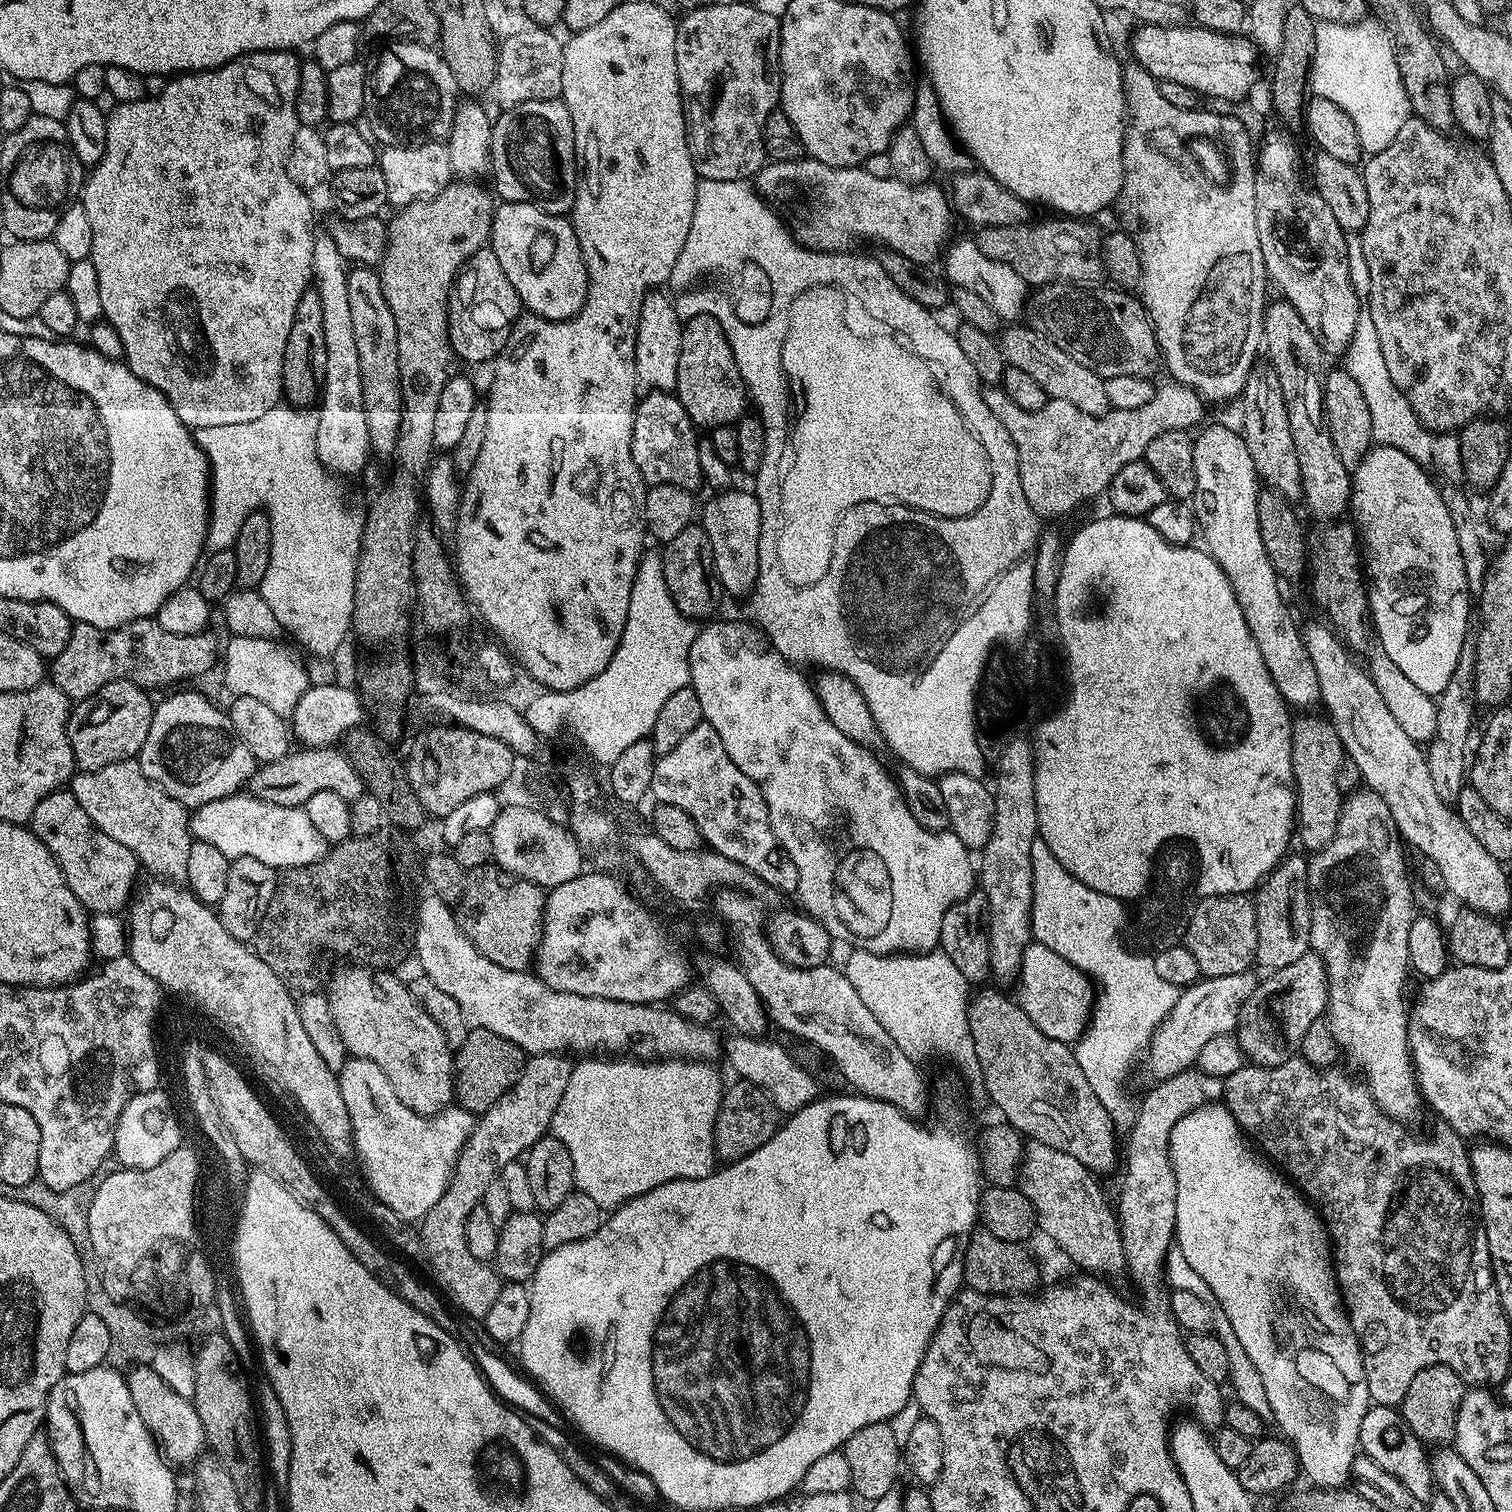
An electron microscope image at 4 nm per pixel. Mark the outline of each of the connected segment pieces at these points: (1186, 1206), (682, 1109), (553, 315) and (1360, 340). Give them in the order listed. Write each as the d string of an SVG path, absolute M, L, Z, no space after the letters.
M1209 1102L1195 1114L1184 1116L1178 1126L1170 1134L1168 1152L1172 1156L1172 1165L1176 1167L1176 1230L1174 1233L1175 1247L1182 1250L1186 1262L1191 1268L1214 1290L1214 1298L1222 1302L1222 1310L1226 1312L1239 1342L1250 1356L1251 1362L1257 1367L1262 1376L1262 1383L1266 1388L1266 1395L1273 1407L1275 1425L1279 1425L1289 1444L1296 1451L1299 1467L1313 1480L1315 1487L1320 1490L1340 1490L1352 1476L1352 1463L1360 1447L1360 1427L1362 1418L1366 1418L1366 1410L1370 1406L1368 1383L1364 1372L1364 1354L1360 1350L1360 1343L1348 1321L1344 1301L1340 1295L1340 1286L1336 1283L1336 1269L1334 1267L1334 1249L1330 1243L1327 1227L1317 1209L1298 1191L1295 1183L1289 1182L1267 1159L1259 1160L1248 1149L1249 1141L1230 1110L1223 1102Z
M584 1058L579 1062L573 1063L572 1073L570 1074L570 1083L566 1086L566 1094L562 1096L562 1102L558 1106L558 1110L552 1119L552 1126L550 1129L551 1135L556 1136L562 1142L562 1146L566 1146L566 1150L570 1150L570 1162L574 1162L574 1178L578 1181L578 1191L586 1194L586 1198L594 1198L594 1202L598 1202L598 1206L602 1210L615 1210L622 1204L627 1204L628 1201L646 1195L650 1190L654 1190L658 1186L662 1186L666 1182L674 1182L675 1180L688 1180L688 1164L692 1164L692 1168L704 1168L704 1164L708 1164L711 1173L715 1172L718 1167L718 1157L715 1150L715 1130L716 1130L716 1115L720 1109L720 1103L724 1101L724 1094L726 1091L725 1081L720 1081L720 1072L712 1062L705 1062L695 1058L635 1058L636 1060L620 1060L624 1058L604 1058L608 1060L596 1060L600 1058Z
M497 203L490 216L490 247L503 273L519 296L521 305L537 319L564 321L577 315L588 296L588 272L571 223L564 216L546 214L529 204Z
M1362 314L1358 318L1358 326L1352 329L1348 347L1342 359L1344 359L1343 368L1350 374L1350 378L1354 378L1354 382L1358 382L1362 395L1366 397L1366 406L1370 406L1373 441L1385 448L1402 450L1411 460L1418 461L1421 466L1431 470L1437 477L1445 476L1448 479L1445 481L1463 481L1464 467L1459 439L1452 434L1433 432L1431 428L1424 427L1418 414L1414 414L1402 390L1394 386L1394 378L1390 378L1390 370L1386 370L1386 358L1382 358L1378 330L1374 330L1374 322L1367 314Z

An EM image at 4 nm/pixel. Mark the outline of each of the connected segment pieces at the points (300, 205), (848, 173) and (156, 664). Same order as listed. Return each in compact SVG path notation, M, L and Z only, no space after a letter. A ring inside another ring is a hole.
M292 50L283 52L250 52L239 56L237 60L231 60L229 64L224 64L220 68L209 68L207 72L189 72L187 74L177 75L169 79L168 85L157 96L145 96L138 102L129 104L116 104L113 112L107 113L106 119L106 144L102 158L91 169L88 181L84 184L84 213L86 222L90 224L90 234L92 235L92 254L91 261L98 280L98 298L102 298L102 316L114 330L118 332L118 338L122 338L124 347L124 360L128 369L144 383L152 388L157 388L168 405L178 414L178 418L184 423L184 427L189 430L205 428L206 426L238 426L246 422L254 422L254 418L262 418L270 410L274 410L282 400L284 390L284 375L282 366L284 365L284 355L286 354L286 338L290 338L290 326L294 326L294 314L298 310L298 302L309 291L310 281L312 280L312 258L314 256L315 233L312 232L312 200L305 189L298 187L288 177L288 155L290 146L294 142L294 134L302 126L298 114L296 113L296 94L300 91L300 66L301 57L296 57L297 53Z
M811 158L777 160L765 163L754 184L797 244L813 252L847 253L859 240L873 240L889 252L931 265L953 235L954 212L945 189L907 184L892 176L874 178L863 167L831 168Z
M152 618L131 620L120 628L95 628L76 622L66 650L51 657L50 682L62 690L69 701L79 702L115 680L128 680L145 690L192 680L195 676L206 675L215 664L217 667L216 640L211 634L208 630L196 634L167 633Z

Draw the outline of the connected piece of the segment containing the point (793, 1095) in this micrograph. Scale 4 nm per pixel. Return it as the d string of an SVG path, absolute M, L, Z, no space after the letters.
M732 1034L728 1041L726 1039L723 1041L722 1056L723 1059L728 1059L729 1066L740 1075L737 1077L741 1081L761 1088L776 1103L781 1113L791 1114L797 1112L798 1109L805 1108L811 1100L817 1099L818 1085L815 1078L810 1074L806 1074L806 1070L802 1070L802 1066L798 1066L798 1062L794 1062L794 1058L790 1058L790 1054L784 1049L783 1043L771 1044L768 1038Z

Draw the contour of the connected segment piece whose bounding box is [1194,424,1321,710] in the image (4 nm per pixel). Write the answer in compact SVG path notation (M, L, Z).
M1220 424L1206 429L1200 437L1197 435L1194 440L1194 468L1196 470L1195 499L1200 500L1198 524L1202 529L1202 540L1204 536L1205 542L1208 543L1207 551L1218 567L1224 571L1234 590L1238 606L1244 611L1246 626L1258 646L1258 654L1262 654L1262 662L1266 662L1266 670L1270 670L1270 678L1274 678L1274 686L1278 686L1282 698L1293 709L1315 709L1312 707L1315 704L1317 707L1321 703L1318 670L1314 670L1314 662L1310 662L1301 631L1288 617L1288 608L1280 597L1281 581L1263 546L1261 531L1258 528L1258 502L1262 484L1256 475L1256 467L1250 458L1250 450L1246 450L1243 435L1239 431L1231 432Z

